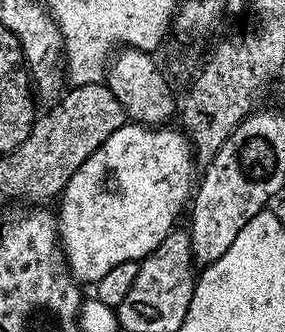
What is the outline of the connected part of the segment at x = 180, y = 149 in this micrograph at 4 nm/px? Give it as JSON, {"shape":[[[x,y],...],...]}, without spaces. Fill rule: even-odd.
{"shape":[[[125,124],[85,160],[74,176],[70,176],[58,202],[58,229],[64,258],[77,283],[94,284],[102,280],[110,268],[127,262],[139,262],[141,258],[148,257],[177,225],[176,217],[183,210],[185,213],[194,190],[192,143],[183,129],[168,129],[172,128]]]}

